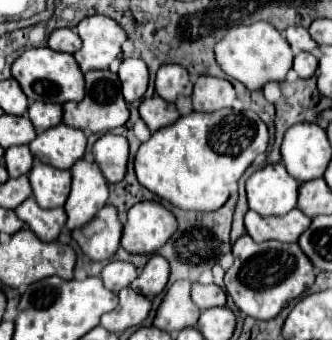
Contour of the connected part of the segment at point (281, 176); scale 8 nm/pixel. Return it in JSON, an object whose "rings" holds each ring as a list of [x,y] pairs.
{"rings":[[[269,163],[247,179],[249,209],[263,217],[285,215],[297,205],[299,183],[287,173],[283,163]]]}

